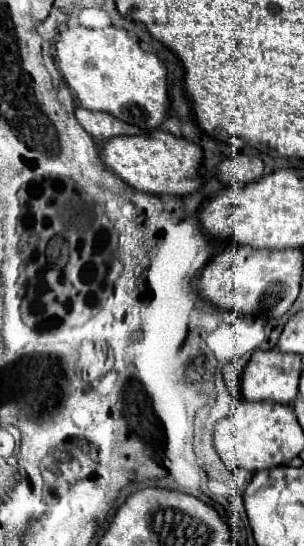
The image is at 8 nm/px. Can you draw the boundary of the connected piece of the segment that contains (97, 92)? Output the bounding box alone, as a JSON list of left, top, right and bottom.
[54,27,170,129]

